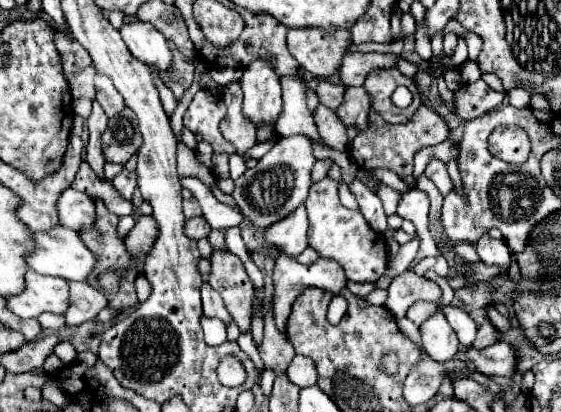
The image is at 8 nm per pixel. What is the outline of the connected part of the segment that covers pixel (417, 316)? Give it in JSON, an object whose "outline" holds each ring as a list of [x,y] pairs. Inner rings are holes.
{"outline":[[[417,301],[415,305],[409,307],[407,311],[407,317],[415,323],[415,325],[421,325],[423,321],[427,321],[433,313],[435,313],[437,305],[435,303],[427,303],[427,301]]]}

